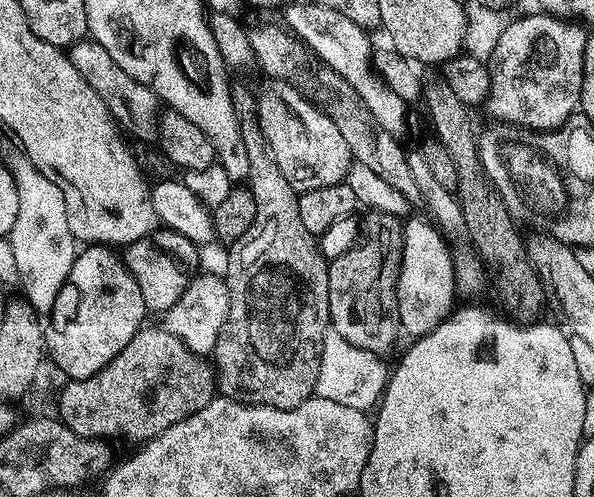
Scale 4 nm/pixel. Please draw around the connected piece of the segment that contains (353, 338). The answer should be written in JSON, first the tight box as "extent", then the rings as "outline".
{"extent":[329,212,404,354],"outline":[[[369,212],[366,220],[359,224],[359,239],[347,254],[329,261],[329,322],[340,339],[346,340],[353,348],[362,348],[367,352],[384,354],[393,348],[401,332],[401,319],[397,313],[397,275],[401,269],[401,251],[404,250],[403,224],[398,217],[382,212]]]}

